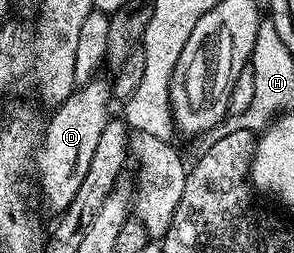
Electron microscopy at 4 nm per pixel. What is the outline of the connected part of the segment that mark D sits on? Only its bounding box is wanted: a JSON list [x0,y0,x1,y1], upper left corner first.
[33,78,112,214]

